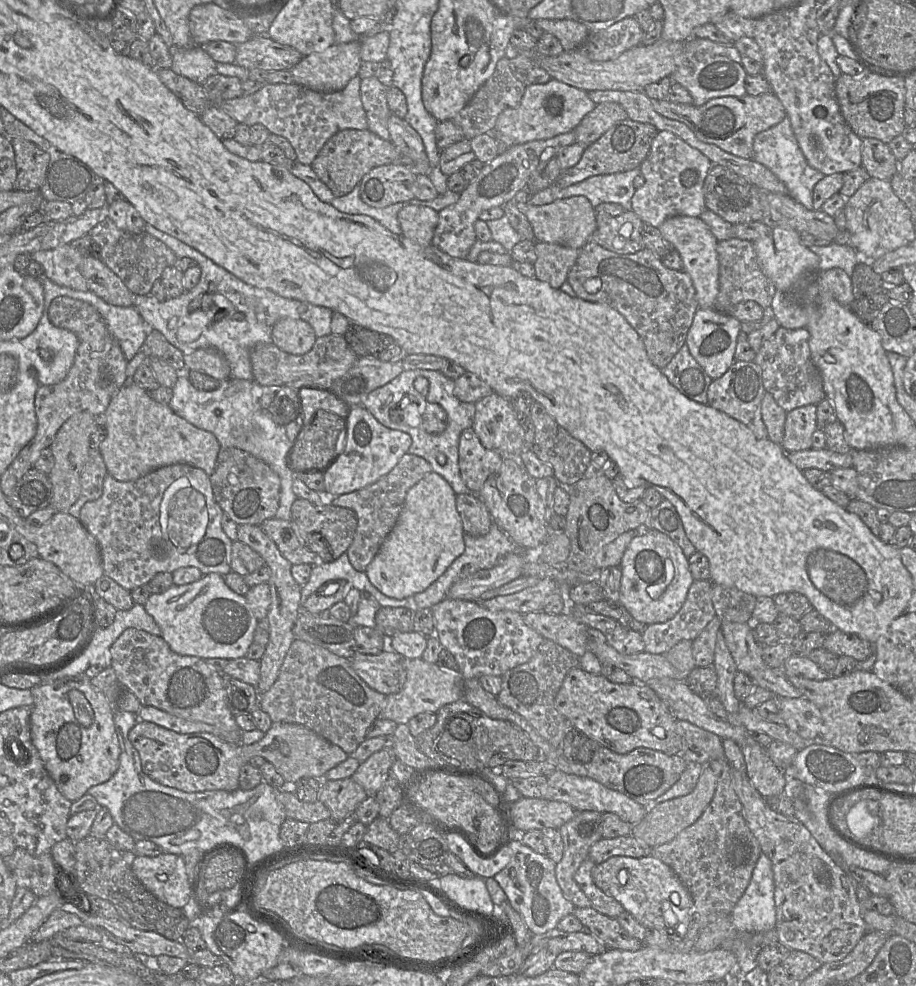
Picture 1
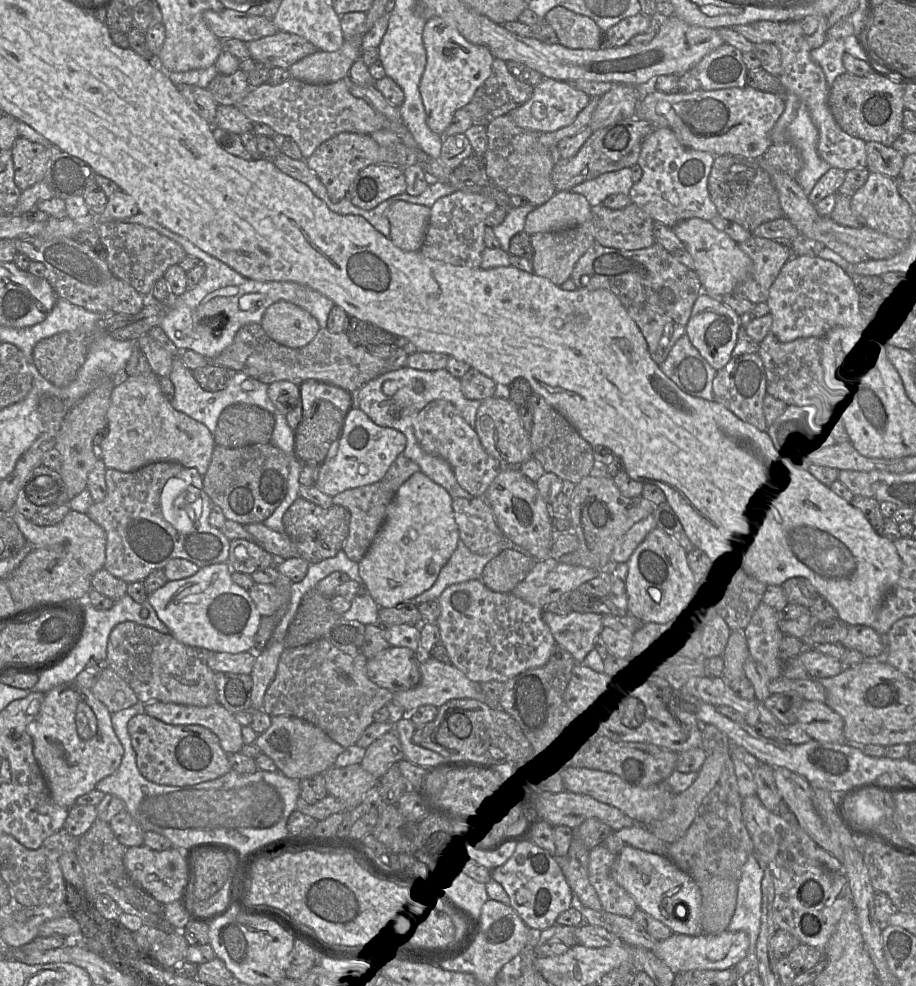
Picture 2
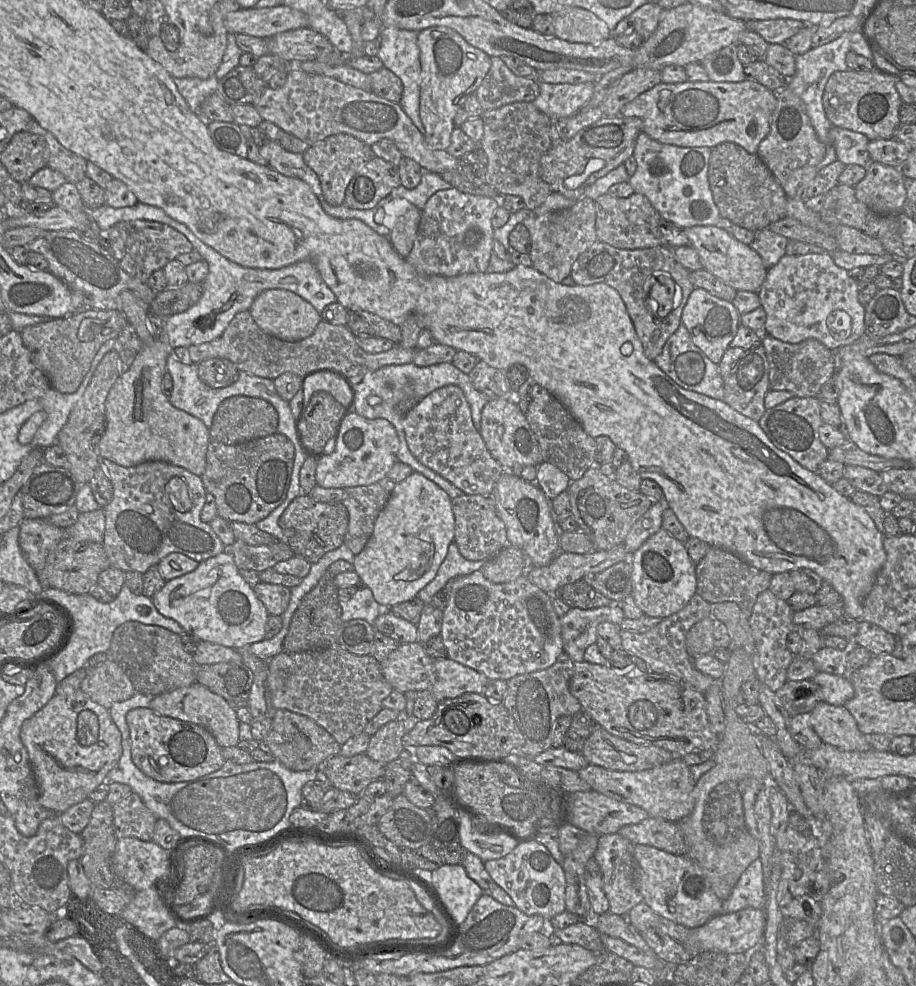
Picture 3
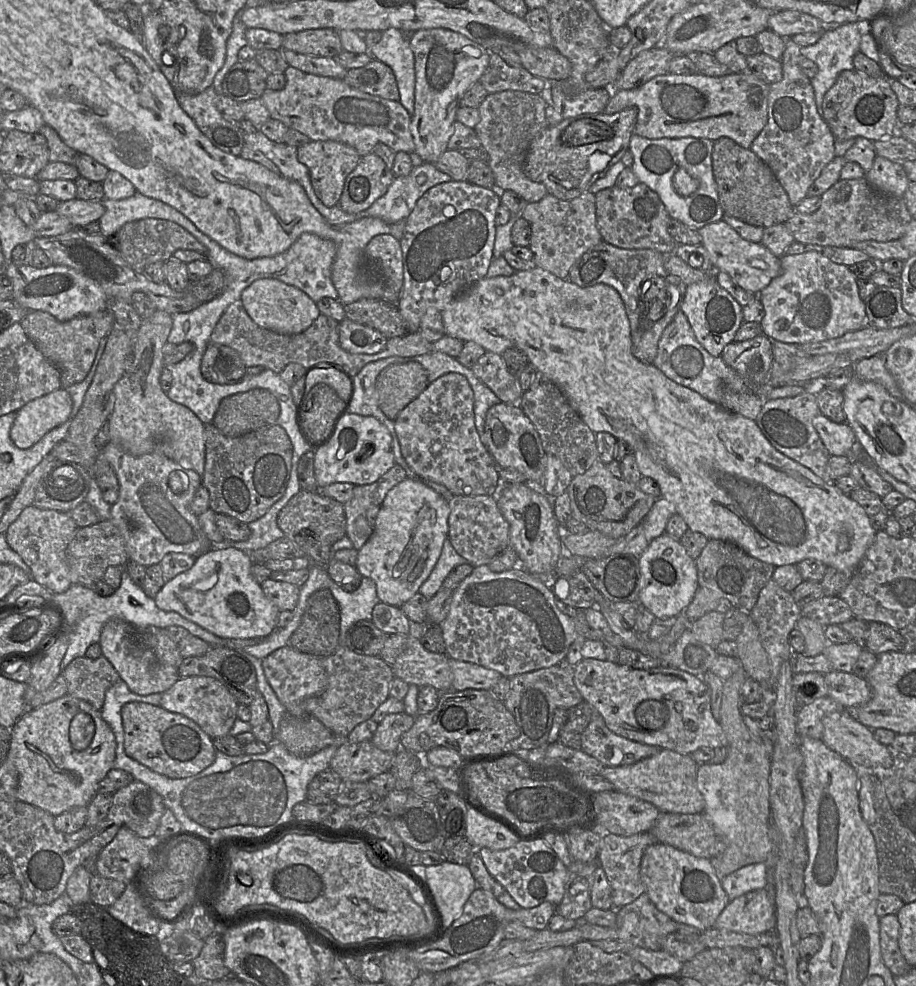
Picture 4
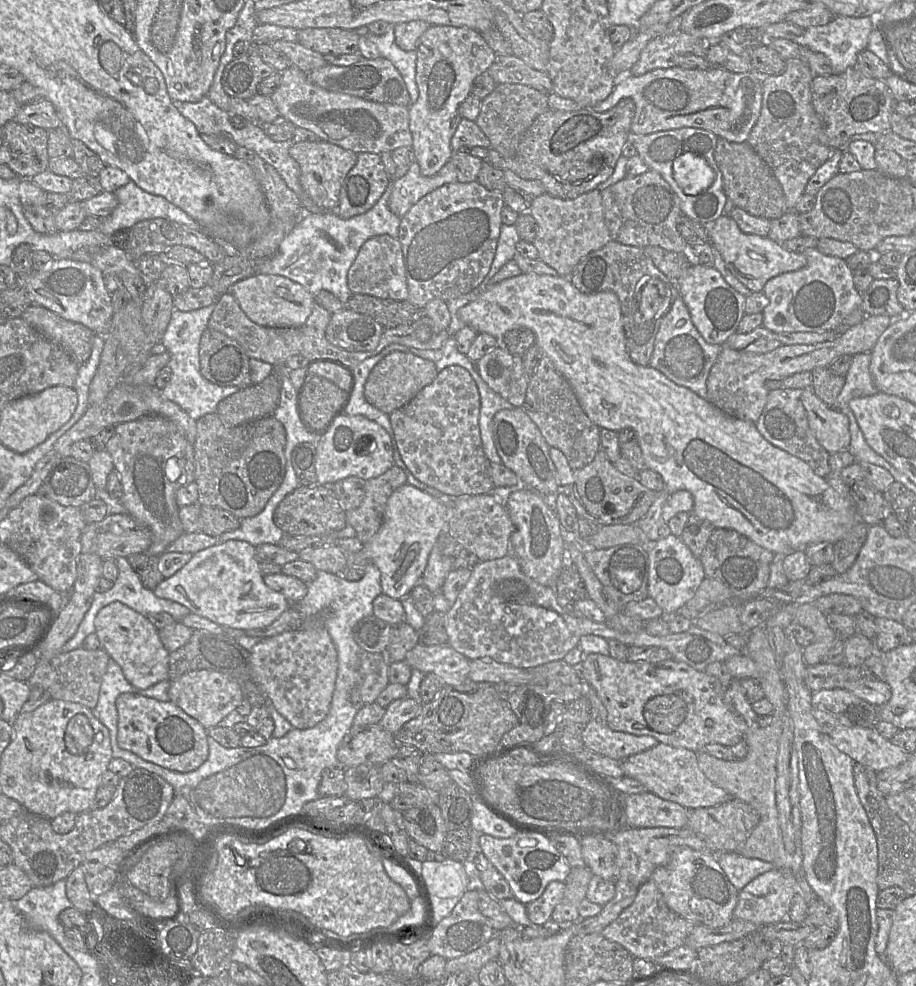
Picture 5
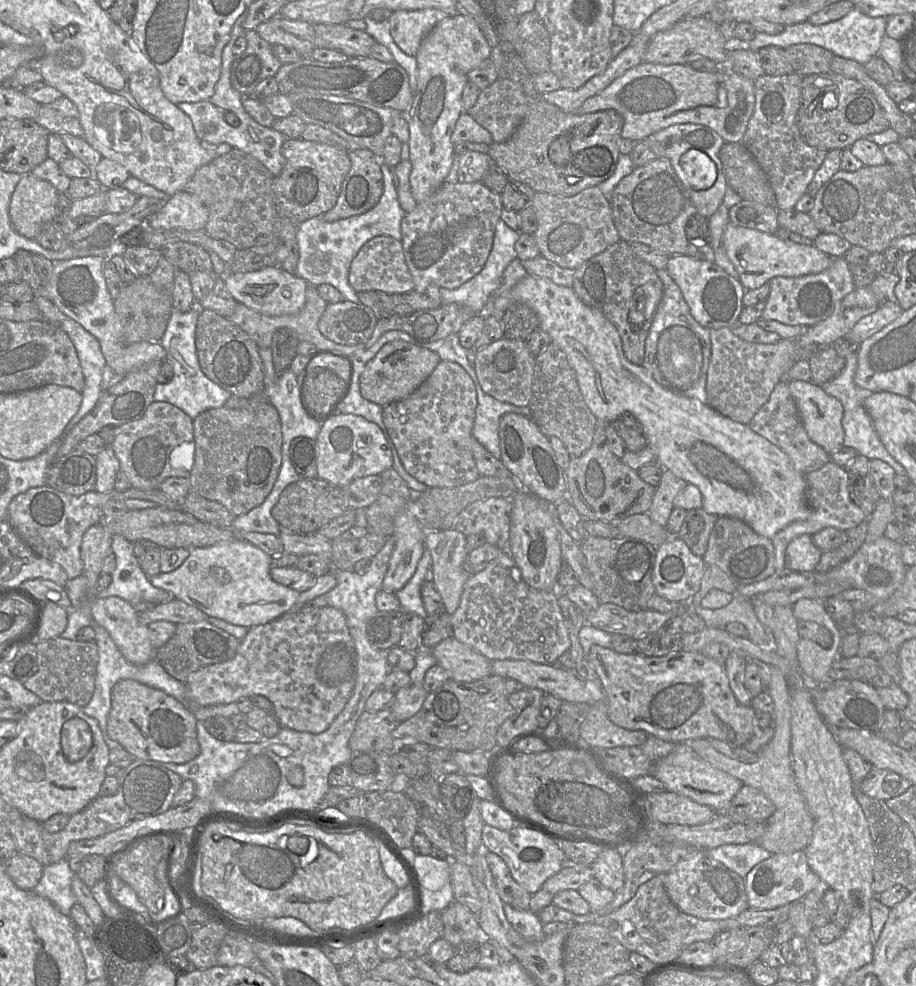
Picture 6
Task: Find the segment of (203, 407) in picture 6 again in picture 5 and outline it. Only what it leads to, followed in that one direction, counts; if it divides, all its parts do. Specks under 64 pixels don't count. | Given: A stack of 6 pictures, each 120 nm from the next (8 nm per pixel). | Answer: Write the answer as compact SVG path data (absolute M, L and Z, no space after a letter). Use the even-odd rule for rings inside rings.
M214 305L188 312L174 309L169 325L161 339L161 344L166 347L166 352L170 354L170 360L167 365L172 370L169 383L161 389L162 395L178 404L196 421L206 414L215 413L221 400L241 389L237 386L216 385L204 378L200 372L200 340L202 333L208 328L213 310Z

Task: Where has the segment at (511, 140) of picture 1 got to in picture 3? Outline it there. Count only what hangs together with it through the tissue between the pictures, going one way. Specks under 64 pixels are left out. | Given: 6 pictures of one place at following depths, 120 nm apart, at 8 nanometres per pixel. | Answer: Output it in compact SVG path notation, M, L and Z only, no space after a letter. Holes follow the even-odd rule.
M540 83L540 94L533 104L552 120L570 117L584 107L594 94L595 83Z

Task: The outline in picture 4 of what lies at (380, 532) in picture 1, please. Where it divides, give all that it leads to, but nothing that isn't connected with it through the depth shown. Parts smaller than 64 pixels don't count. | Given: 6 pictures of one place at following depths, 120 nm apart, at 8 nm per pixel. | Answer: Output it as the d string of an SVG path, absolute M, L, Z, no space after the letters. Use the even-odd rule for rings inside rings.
M395 464L374 483L354 487L352 498L343 504L346 536L354 549L360 550L372 535L377 514L388 491L406 478L404 469Z

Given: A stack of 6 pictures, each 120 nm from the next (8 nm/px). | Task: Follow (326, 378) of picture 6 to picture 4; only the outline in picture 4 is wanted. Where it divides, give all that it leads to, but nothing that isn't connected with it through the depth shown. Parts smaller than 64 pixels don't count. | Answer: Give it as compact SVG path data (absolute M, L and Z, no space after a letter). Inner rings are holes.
M324 383L316 384L306 397L303 396L301 429L311 446L325 442L335 417L343 410L344 402L334 388Z

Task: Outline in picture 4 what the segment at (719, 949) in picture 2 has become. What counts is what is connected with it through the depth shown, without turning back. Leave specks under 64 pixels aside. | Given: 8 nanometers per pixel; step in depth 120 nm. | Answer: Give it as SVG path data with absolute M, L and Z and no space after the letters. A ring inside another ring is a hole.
M765 888L748 892L727 905L713 928L758 935L776 928L775 891Z

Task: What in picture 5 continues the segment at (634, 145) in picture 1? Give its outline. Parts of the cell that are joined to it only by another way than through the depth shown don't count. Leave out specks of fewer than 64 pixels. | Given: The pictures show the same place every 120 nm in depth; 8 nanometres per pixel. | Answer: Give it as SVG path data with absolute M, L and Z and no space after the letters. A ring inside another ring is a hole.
M622 99L605 112L597 112L592 108L574 111L549 108L534 120L513 158L504 158L489 148L484 160L501 170L511 170L523 179L541 182L550 196L574 199L596 189L613 174L631 134L634 114L632 99Z

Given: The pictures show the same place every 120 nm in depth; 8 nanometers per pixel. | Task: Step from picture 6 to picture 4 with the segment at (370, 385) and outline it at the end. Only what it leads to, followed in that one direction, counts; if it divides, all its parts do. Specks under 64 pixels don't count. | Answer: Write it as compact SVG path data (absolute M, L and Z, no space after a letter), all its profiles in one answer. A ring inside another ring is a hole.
M416 361L402 364L390 364L385 367L376 380L378 406L390 419L395 420L399 413L416 399L429 385L425 368Z

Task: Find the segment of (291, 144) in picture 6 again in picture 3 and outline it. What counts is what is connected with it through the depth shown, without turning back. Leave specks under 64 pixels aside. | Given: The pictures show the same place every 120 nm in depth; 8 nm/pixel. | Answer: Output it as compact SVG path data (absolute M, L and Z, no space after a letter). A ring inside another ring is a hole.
M336 134L309 146L304 162L317 174L325 201L331 206L344 203L346 188L357 171L374 156L372 147L349 134Z

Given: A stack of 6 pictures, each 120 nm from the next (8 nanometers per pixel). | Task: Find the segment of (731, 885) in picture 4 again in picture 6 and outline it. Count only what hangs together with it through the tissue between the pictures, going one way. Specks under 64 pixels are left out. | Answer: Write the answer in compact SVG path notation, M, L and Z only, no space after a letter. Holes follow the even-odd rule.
M756 842L737 845L726 844L706 852L709 858L721 862L744 879L754 866L772 855Z

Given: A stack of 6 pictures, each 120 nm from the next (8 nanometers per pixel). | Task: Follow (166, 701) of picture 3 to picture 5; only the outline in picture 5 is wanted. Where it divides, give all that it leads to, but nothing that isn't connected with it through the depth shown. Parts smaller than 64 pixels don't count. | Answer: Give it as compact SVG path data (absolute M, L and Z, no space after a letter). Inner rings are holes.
M194 670L171 680L168 690L169 701L196 719L206 730L219 723L242 702L240 686L228 676L212 670Z

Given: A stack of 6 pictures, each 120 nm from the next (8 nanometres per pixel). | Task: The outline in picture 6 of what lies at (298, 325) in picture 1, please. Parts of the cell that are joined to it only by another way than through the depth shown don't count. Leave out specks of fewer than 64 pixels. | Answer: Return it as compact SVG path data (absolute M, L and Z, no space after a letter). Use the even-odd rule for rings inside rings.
M269 266L248 273L227 274L223 280L227 291L238 303L267 316L294 315L305 304L308 283L280 266Z

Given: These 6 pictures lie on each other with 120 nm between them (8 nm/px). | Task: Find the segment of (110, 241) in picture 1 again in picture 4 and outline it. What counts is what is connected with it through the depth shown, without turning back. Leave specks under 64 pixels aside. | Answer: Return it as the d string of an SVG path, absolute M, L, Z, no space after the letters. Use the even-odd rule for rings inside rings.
M142 218L124 224L116 233L117 249L126 262L138 272L158 261L166 262L177 250L196 251L207 256L207 248L180 225L165 219Z

